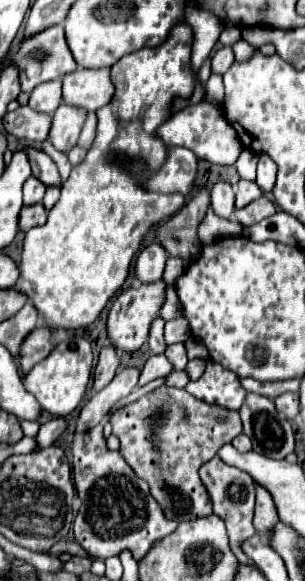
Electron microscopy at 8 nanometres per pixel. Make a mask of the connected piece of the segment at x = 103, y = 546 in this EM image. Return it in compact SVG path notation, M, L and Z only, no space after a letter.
M97 425L85 433L75 433L71 445L73 457L73 481L81 499L81 509L75 517L75 539L95 559L107 559L129 549L139 561L153 541L173 533L177 523L165 519L161 507L149 497L149 485L141 481L127 465L119 451L111 451L103 437L103 425Z

